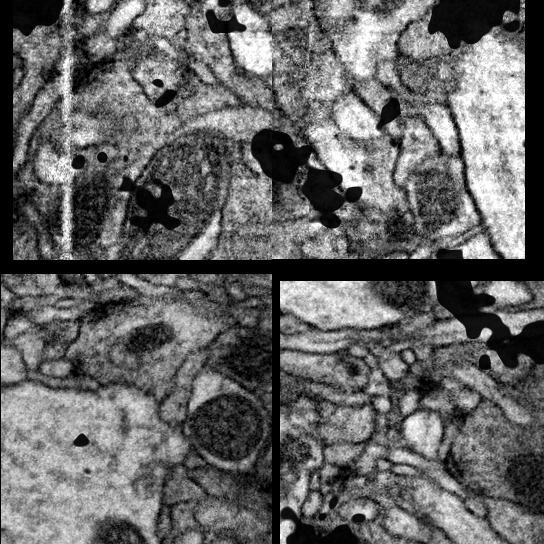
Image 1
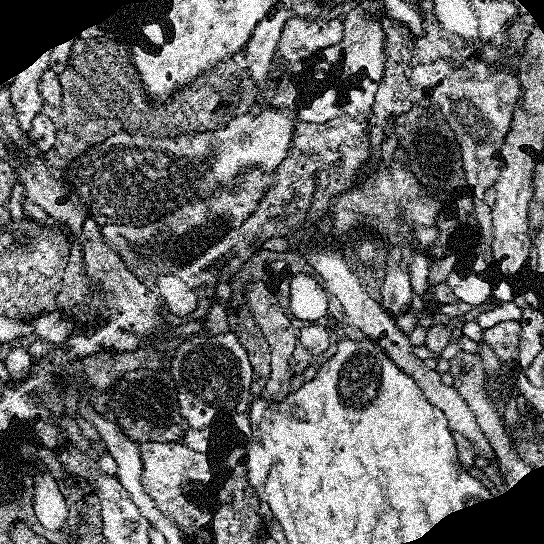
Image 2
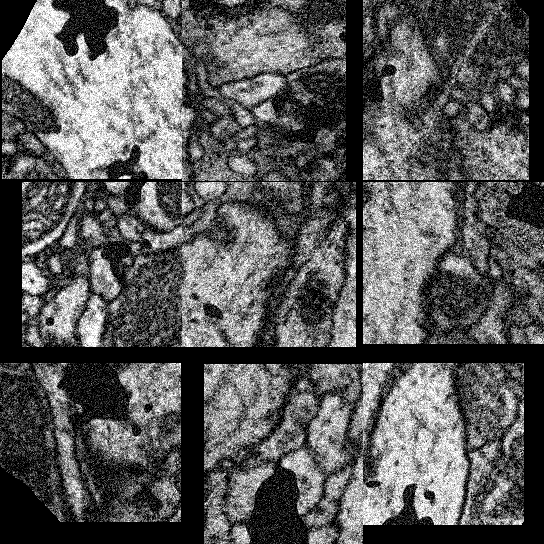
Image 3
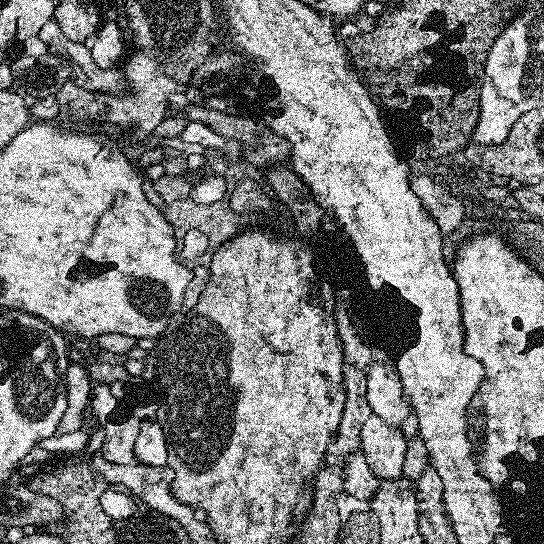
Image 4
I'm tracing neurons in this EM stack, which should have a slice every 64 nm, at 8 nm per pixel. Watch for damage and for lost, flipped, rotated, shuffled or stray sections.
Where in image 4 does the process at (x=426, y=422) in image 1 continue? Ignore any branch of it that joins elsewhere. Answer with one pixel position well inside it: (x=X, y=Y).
(x=151, y=447)

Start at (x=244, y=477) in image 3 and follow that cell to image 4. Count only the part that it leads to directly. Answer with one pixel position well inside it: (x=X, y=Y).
(x=359, y=482)

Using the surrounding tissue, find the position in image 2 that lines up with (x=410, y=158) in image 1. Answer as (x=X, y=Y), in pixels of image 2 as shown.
(x=311, y=41)

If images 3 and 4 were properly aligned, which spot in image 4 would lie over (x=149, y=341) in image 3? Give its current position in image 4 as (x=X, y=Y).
(x=210, y=417)

